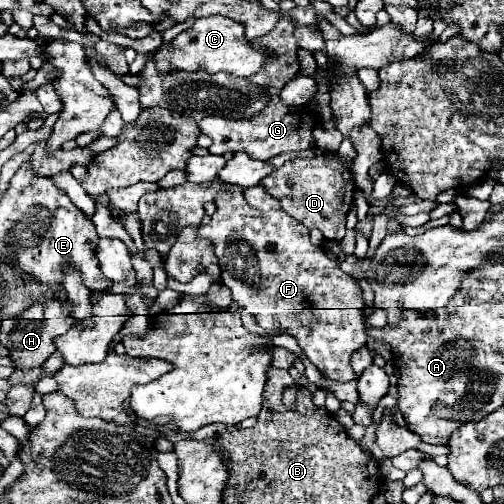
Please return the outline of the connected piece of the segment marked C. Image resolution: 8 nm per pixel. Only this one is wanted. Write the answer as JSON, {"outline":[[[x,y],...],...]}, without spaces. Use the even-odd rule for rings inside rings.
{"outline":[[[204,17],[194,23],[194,27],[182,31],[172,43],[164,43],[154,53],[154,65],[158,73],[174,73],[174,71],[206,71],[206,73],[230,73],[234,77],[250,77],[254,75],[264,63],[268,55],[258,51],[250,45],[244,37],[244,27],[238,21],[230,21],[228,17]]]}

